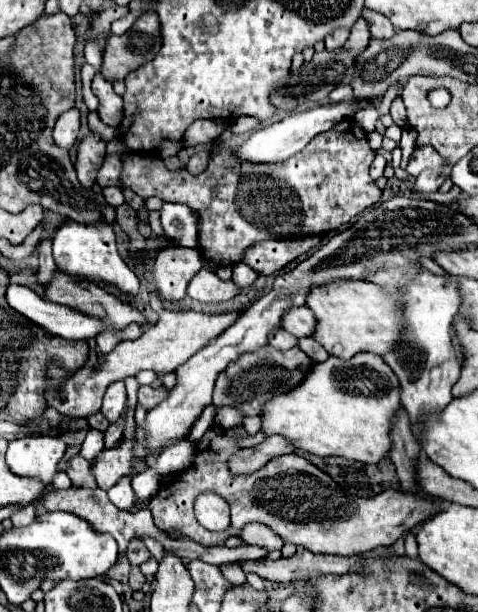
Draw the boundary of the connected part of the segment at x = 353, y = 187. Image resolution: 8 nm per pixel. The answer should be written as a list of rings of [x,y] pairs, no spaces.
[[[343,119],[335,123],[329,131],[315,135],[307,147],[277,165],[241,163],[233,159],[233,149],[223,149],[213,153],[209,167],[199,175],[191,175],[187,169],[169,171],[163,161],[155,155],[131,155],[123,161],[121,181],[125,187],[133,189],[139,197],[147,199],[151,195],[163,201],[187,203],[199,213],[199,249],[201,255],[213,261],[217,267],[235,265],[241,261],[243,251],[255,241],[265,239],[299,239],[311,235],[325,235],[341,225],[349,223],[363,209],[377,205],[381,201],[381,189],[369,175],[369,167],[375,159],[375,151],[369,147],[367,133],[355,119]]]

